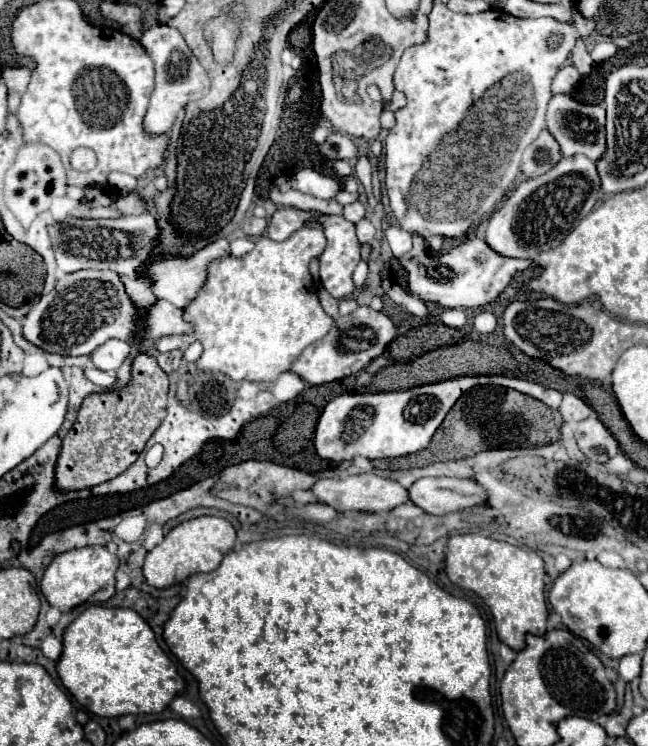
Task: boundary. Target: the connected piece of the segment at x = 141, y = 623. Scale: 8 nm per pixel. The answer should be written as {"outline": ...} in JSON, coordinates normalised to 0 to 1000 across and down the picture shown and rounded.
{"outline":[[[133,815],[99,847],[99,874],[90,885],[90,906],[105,928],[142,957],[179,962],[191,957],[244,957],[287,925],[284,909],[275,903],[269,887],[244,866],[228,834],[201,815]]]}

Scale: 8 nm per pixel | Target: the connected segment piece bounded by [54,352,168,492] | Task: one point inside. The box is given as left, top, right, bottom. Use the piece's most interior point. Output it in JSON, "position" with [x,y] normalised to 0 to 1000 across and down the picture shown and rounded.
{"position":[173,574]}

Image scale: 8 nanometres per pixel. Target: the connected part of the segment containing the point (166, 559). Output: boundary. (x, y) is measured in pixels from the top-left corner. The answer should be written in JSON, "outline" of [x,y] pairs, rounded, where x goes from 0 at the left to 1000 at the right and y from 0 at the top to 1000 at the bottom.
{"outline":[[[309,692],[281,700],[256,716],[250,729],[244,729],[238,737],[228,740],[222,753],[225,780],[238,788],[262,788],[284,780],[296,769],[327,767],[336,761],[346,743],[352,743],[361,735],[361,727],[364,727],[364,713],[349,694]]]}

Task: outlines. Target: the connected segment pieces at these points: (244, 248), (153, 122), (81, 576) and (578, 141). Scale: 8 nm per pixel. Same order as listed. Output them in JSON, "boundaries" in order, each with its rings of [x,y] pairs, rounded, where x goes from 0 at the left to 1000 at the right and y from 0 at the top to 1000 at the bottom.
{"boundaries":[[[[367,319],[367,322],[358,322],[358,324],[355,324],[355,338],[358,338],[358,343],[373,346],[373,343],[386,340],[389,335],[392,335],[392,322],[386,322],[386,319]]],[[[241,32],[228,38],[216,54],[228,75],[238,80],[238,97],[241,97],[241,113],[231,131],[228,150],[222,155],[222,177],[228,182],[247,182],[262,177],[275,150],[299,134],[309,134],[324,121],[324,107],[318,94],[306,86],[306,78],[296,72],[296,67],[287,62],[281,46],[272,38],[262,38],[256,32]]],[[[133,732],[90,743],[68,767],[62,791],[77,812],[86,812],[93,820],[108,820],[130,807],[164,807],[179,796],[179,764],[182,748],[170,743],[160,732]]],[[[861,126],[846,139],[843,164],[846,164],[846,174],[861,188],[870,209],[901,206],[910,214],[923,214],[932,206],[932,201],[935,201],[935,174],[932,174],[935,147],[929,139],[920,139],[920,142],[892,139],[877,126]]]]}

